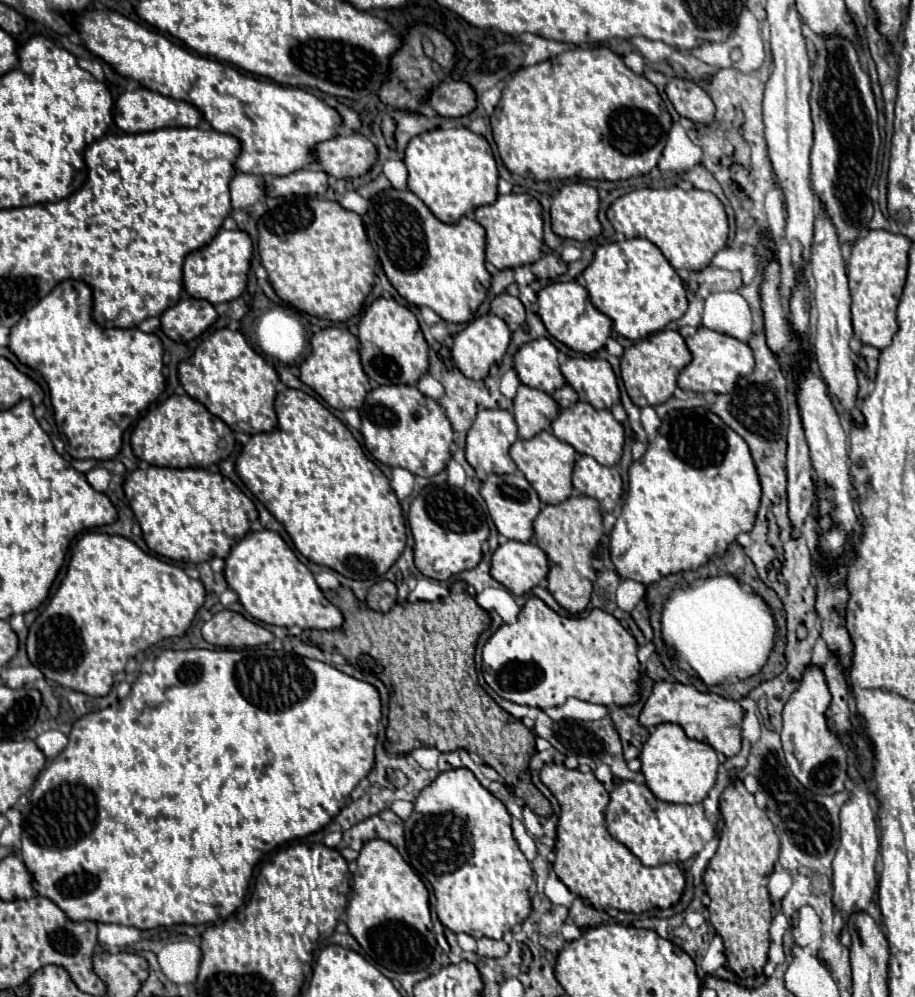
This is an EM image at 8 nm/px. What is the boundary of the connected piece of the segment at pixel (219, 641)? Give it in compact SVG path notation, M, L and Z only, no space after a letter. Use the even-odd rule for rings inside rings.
M223 610L203 624L203 638L219 648L245 648L273 642L273 634L245 616Z

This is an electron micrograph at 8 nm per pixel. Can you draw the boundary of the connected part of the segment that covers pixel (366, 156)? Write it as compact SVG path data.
M363 134L335 136L315 148L317 162L335 178L357 178L367 174L377 162L375 144Z

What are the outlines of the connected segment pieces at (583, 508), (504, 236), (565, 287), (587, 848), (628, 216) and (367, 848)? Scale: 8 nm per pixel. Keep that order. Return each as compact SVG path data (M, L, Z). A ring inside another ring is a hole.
M571 496L561 504L545 506L535 518L535 538L541 550L549 556L549 592L571 614L579 614L587 608L597 570L593 568L593 554L603 536L601 506L589 496Z
M529 194L499 196L495 204L475 210L475 220L487 232L487 262L495 268L517 268L533 264L541 258L543 248L543 208L537 198Z
M555 282L555 284L549 284L547 288L543 288L539 294L539 316L547 328L547 332L557 338L559 342L563 342L565 346L569 346L571 350L575 352L581 352L581 354L593 354L597 350L601 350L605 346L605 342L613 336L613 322L603 314L599 312L585 286L581 286L579 282Z
M545 764L541 780L561 804L553 870L573 894L587 898L597 910L615 908L633 914L651 908L671 908L679 902L685 888L685 874L675 862L647 868L625 844L607 832L605 808L609 804L609 792L593 772L583 774L579 770L567 770L561 764Z
M679 186L673 188L641 188L633 190L611 204L607 218L613 228L625 238L647 238L665 254L675 270L703 270L709 266L711 258L725 248L729 224L727 214L719 198L711 192L689 190L685 192Z
M385 840L367 842L357 858L347 926L377 966L393 972L417 972L427 970L433 962L437 940L429 912L429 892L397 848Z

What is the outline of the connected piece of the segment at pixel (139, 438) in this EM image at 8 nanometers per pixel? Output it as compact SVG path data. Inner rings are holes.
M175 394L165 402L153 406L139 420L131 434L131 448L139 460L145 460L153 466L209 468L233 452L233 436L229 428L225 438L217 432L215 416L201 402Z

